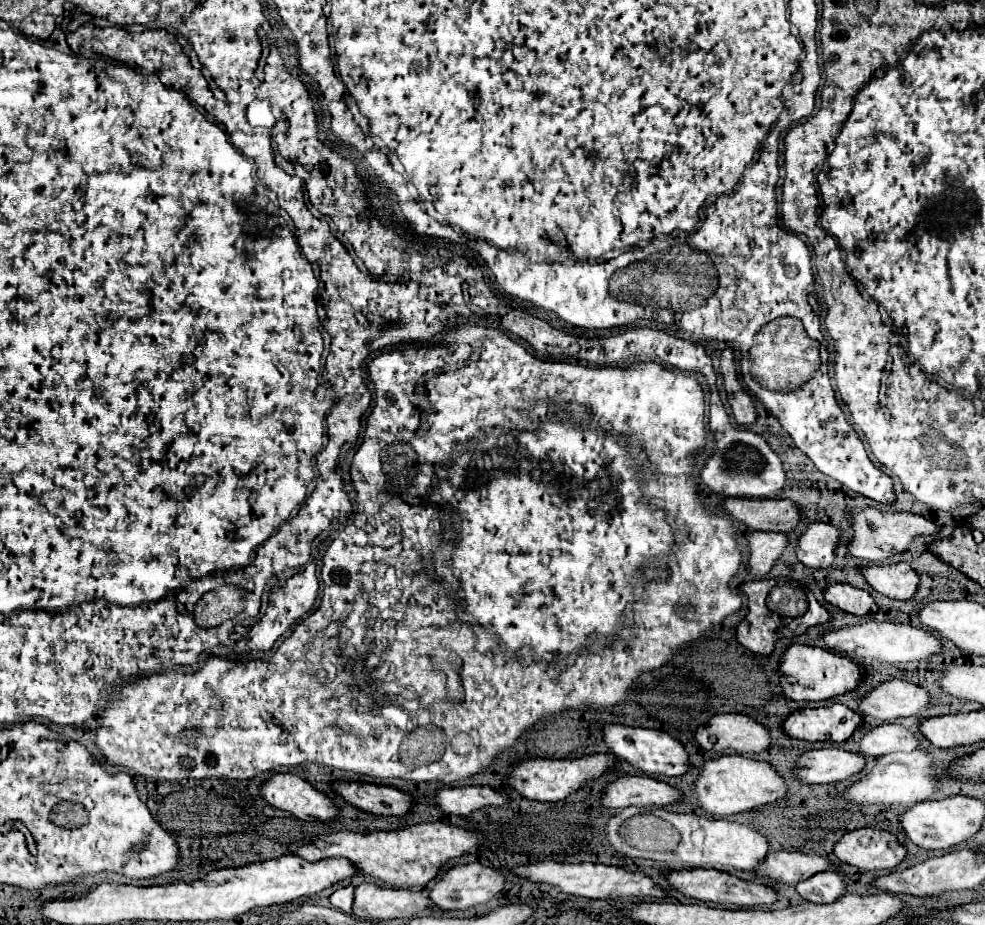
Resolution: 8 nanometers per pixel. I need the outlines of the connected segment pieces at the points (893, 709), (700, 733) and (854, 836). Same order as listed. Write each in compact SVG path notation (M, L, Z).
M885 680L857 700L857 710L863 716L893 722L901 716L917 716L929 702L931 698L921 686L905 680Z
M715 714L707 720L705 726L699 726L695 730L693 738L707 752L731 750L731 752L737 752L737 754L757 754L757 752L769 748L769 742L771 742L765 726L755 722L749 716L743 716L743 714Z
M861 828L847 832L835 844L833 854L859 870L887 870L905 858L905 848L885 830Z

